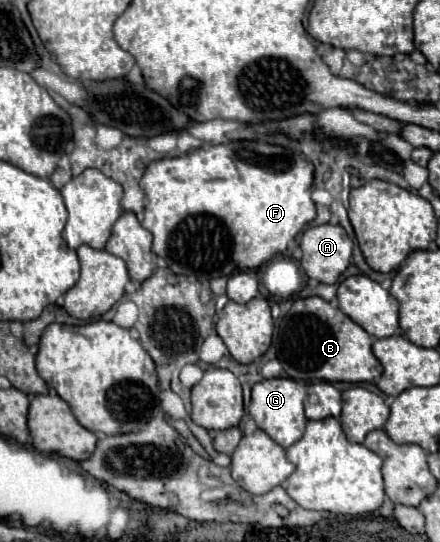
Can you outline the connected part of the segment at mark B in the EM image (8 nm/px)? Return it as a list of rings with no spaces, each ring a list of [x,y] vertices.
[[[320,297],[296,299],[288,315],[278,327],[274,341],[278,361],[288,377],[298,381],[348,381],[366,383],[382,375],[382,365],[372,353],[372,337],[354,321],[350,321],[340,309],[332,307]]]

